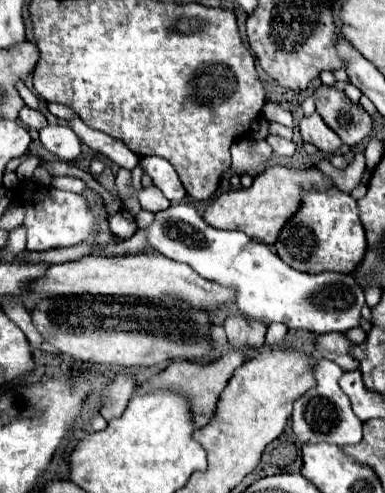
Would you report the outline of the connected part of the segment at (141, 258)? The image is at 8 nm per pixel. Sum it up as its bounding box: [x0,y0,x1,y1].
[31,253,235,311]

